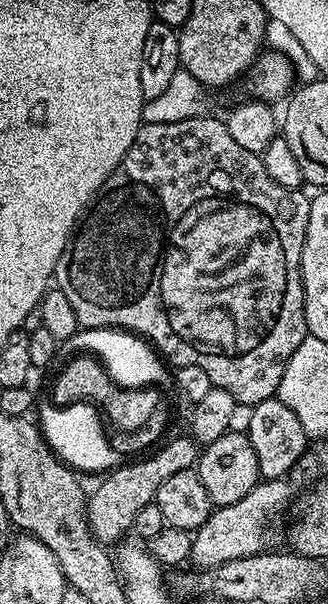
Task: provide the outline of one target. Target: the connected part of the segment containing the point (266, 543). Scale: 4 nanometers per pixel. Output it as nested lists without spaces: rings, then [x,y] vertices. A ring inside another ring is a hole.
[[[269,478],[260,481],[249,492],[237,500],[237,504],[212,509],[209,520],[192,537],[190,561],[196,567],[220,566],[229,560],[248,558],[254,554],[270,551],[279,536],[283,524],[283,513],[288,513],[293,502],[290,481],[287,478]]]

